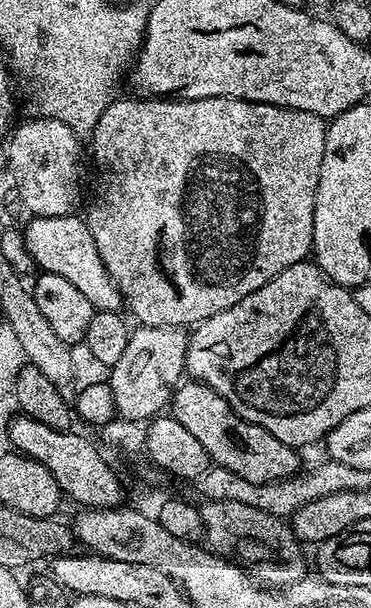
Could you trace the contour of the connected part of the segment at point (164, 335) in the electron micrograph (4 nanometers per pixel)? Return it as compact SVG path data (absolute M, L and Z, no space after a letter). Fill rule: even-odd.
M137 326L131 330L124 354L111 366L108 382L117 414L126 420L149 420L171 402L175 387L186 371L187 332L179 326Z

